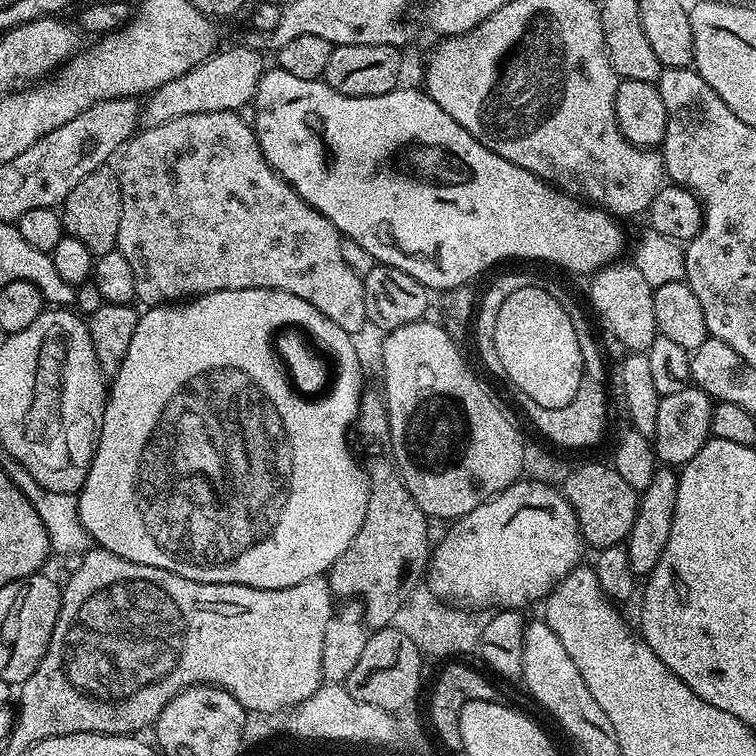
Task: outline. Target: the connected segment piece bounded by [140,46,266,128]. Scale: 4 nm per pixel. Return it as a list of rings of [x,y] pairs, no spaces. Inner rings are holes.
[[[241,46],[241,48],[224,48],[212,53],[208,60],[203,60],[194,70],[166,82],[155,92],[147,97],[140,113],[140,124],[144,128],[157,128],[162,126],[168,120],[182,118],[186,114],[206,114],[207,112],[235,112],[244,110],[244,107],[251,105],[256,99],[256,91],[260,85],[260,79],[264,77],[266,63],[259,51],[255,48]]]

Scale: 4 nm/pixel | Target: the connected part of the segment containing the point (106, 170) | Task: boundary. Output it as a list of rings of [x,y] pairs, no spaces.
[[[105,166],[86,174],[74,190],[65,198],[60,217],[67,235],[78,238],[86,245],[93,257],[116,251],[118,226],[122,222],[122,186],[120,174],[115,167]]]

